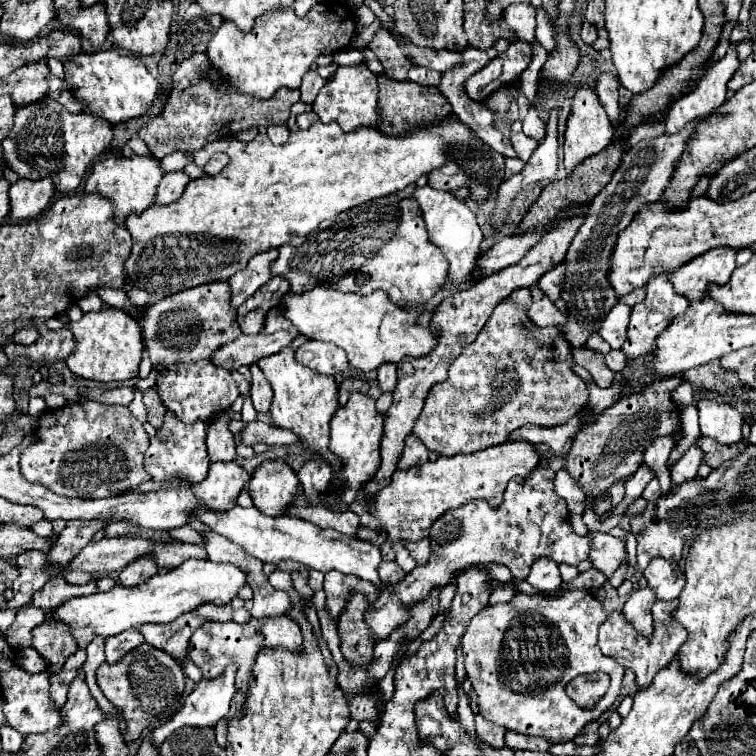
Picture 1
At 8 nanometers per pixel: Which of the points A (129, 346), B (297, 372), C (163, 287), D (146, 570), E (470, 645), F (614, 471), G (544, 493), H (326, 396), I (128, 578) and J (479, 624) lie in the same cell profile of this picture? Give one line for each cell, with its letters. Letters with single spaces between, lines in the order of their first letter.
A
B H
C
D I
E J
F
G

